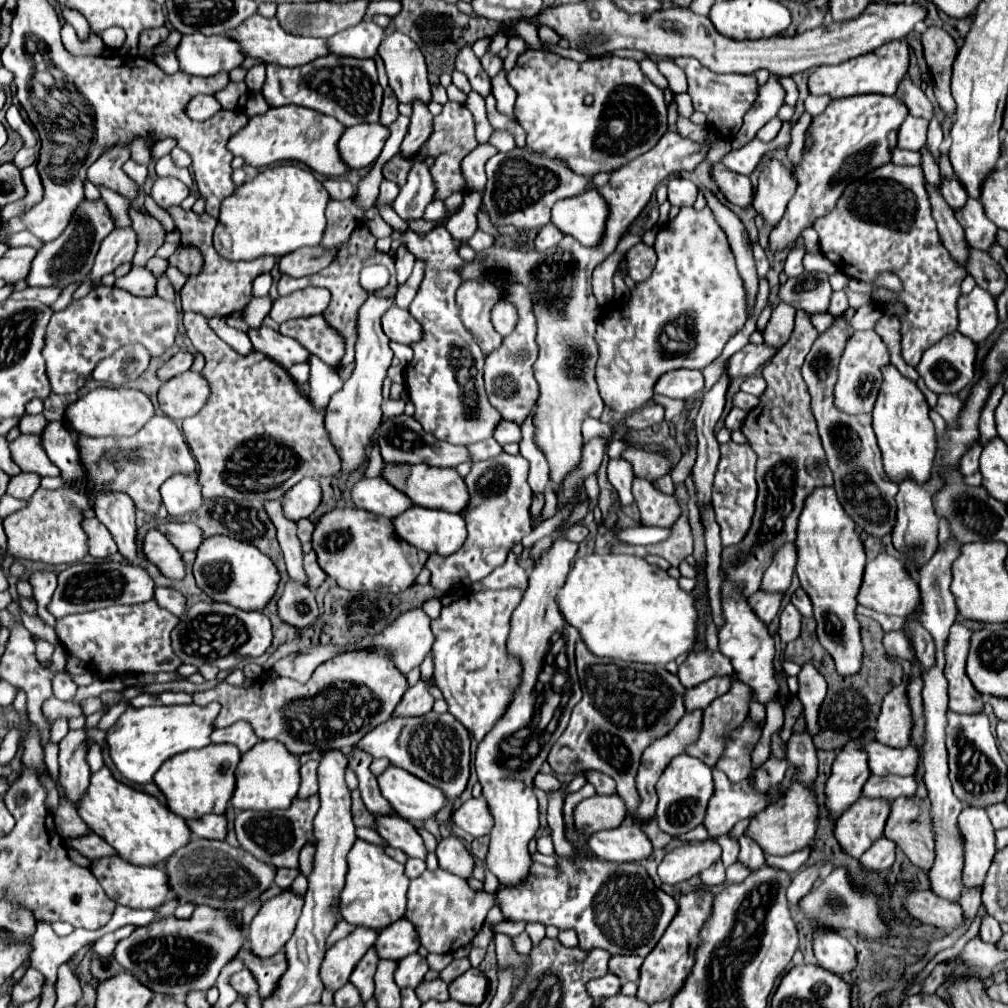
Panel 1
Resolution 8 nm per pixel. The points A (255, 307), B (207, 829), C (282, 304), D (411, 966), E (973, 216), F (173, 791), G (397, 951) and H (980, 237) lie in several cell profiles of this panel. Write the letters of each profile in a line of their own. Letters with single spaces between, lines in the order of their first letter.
A
B
C
D
E H
F
G

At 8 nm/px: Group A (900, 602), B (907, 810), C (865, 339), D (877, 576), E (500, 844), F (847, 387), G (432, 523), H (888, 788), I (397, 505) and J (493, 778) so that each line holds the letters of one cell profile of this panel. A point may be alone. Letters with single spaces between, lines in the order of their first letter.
A D
B
C F
E J
G
H
I

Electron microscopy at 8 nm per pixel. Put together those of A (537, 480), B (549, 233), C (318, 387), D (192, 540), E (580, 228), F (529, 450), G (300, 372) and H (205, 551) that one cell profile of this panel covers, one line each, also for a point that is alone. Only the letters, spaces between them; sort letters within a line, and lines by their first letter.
A F
B
C
D
E
G
H

